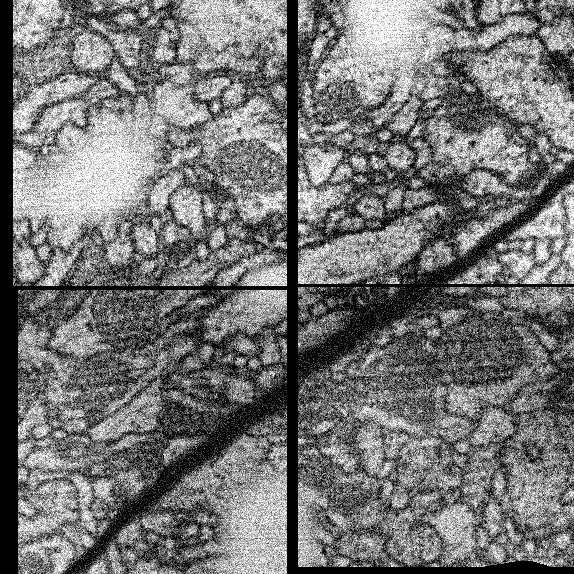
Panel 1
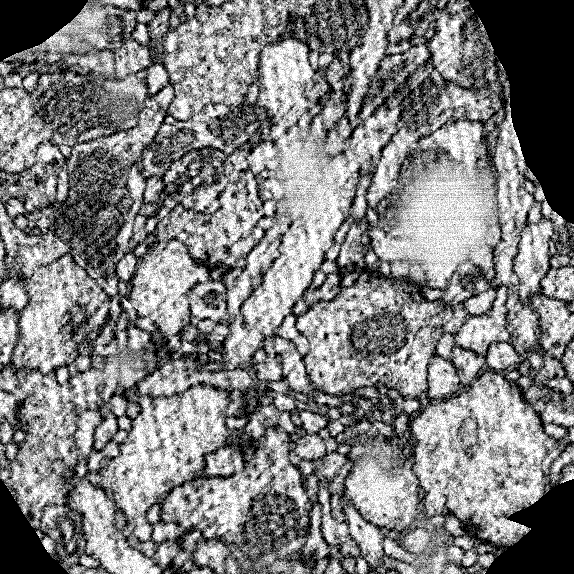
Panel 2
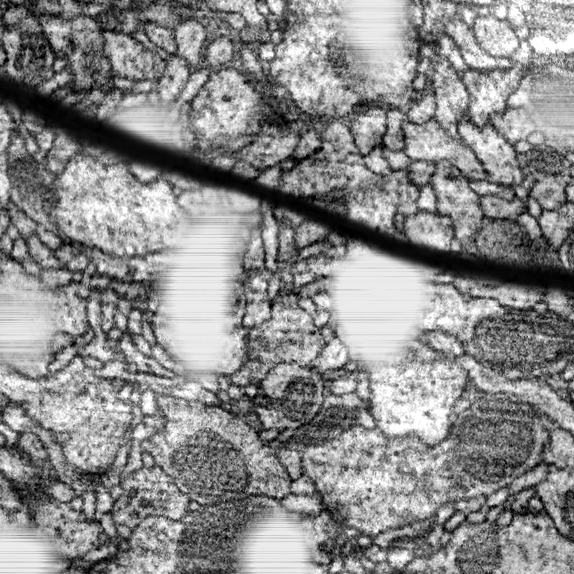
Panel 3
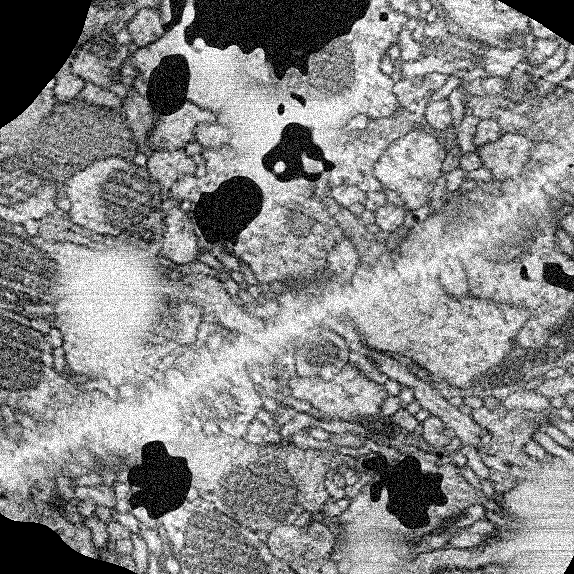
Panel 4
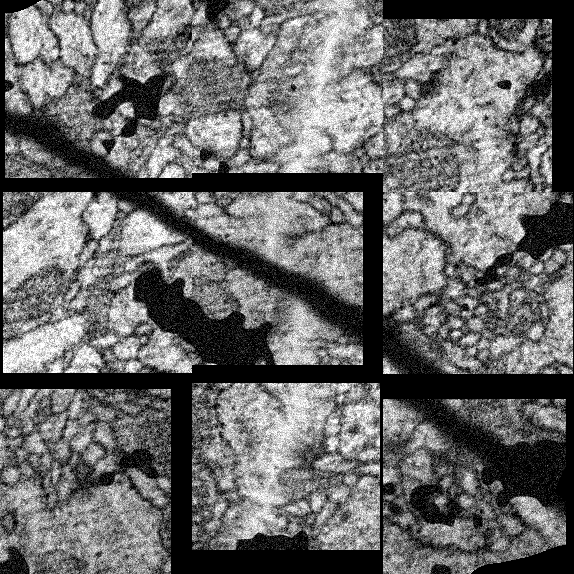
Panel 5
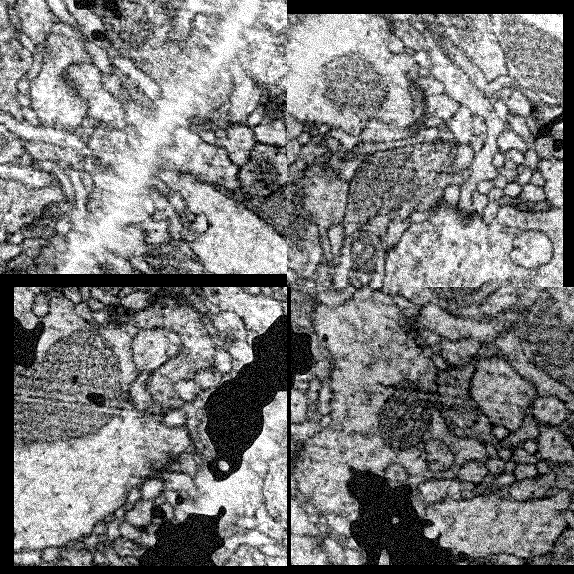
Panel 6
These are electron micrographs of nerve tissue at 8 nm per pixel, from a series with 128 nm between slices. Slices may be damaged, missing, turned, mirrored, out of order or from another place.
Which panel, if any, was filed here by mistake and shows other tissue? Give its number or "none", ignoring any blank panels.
none

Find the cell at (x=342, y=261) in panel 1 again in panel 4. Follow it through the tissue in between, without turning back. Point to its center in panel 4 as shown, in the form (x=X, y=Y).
(x=2, y=259)

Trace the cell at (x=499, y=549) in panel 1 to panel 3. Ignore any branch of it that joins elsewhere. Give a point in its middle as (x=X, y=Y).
(x=199, y=557)

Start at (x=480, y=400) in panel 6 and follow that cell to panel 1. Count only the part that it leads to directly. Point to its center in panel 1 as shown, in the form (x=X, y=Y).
(x=359, y=75)

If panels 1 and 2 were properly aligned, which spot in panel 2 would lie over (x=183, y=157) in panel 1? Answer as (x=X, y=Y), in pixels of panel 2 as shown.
(x=448, y=299)

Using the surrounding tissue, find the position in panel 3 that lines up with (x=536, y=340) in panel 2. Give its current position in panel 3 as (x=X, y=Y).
(x=457, y=98)

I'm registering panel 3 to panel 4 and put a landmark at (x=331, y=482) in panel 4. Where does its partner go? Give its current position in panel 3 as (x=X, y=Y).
(x=158, y=424)

